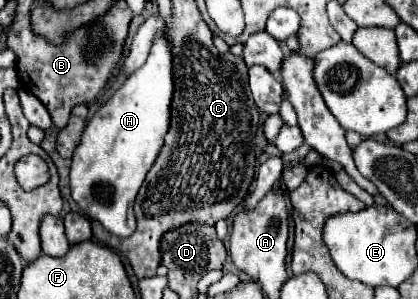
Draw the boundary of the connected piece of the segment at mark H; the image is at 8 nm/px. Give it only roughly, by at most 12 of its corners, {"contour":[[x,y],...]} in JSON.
{"contour":[[172,55],[148,61],[94,113],[72,199],[112,235],[170,127]]}

